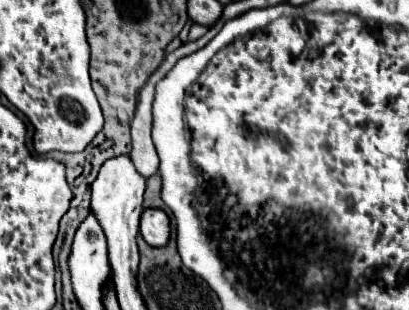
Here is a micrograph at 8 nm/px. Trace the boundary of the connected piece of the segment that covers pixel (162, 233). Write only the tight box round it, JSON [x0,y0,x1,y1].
[139,209,169,247]

